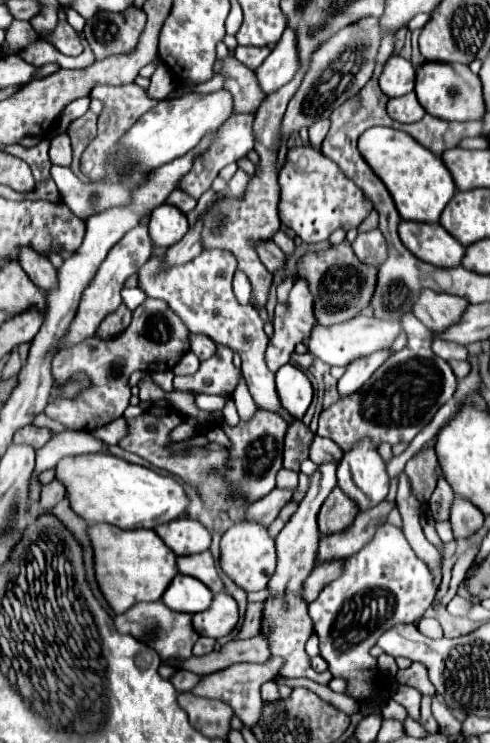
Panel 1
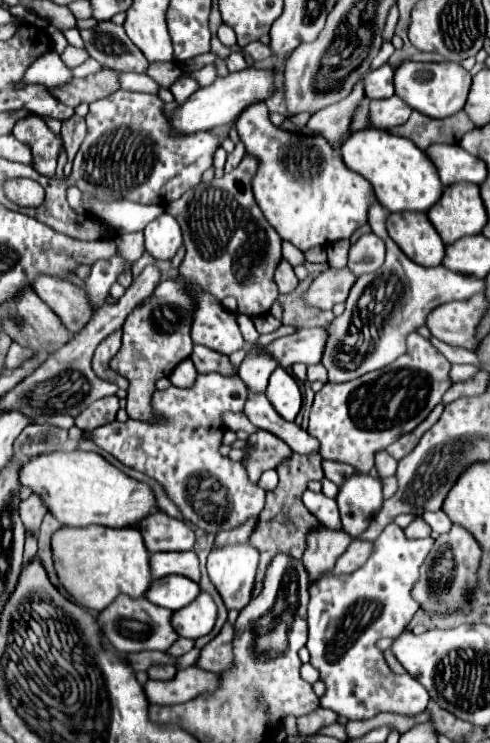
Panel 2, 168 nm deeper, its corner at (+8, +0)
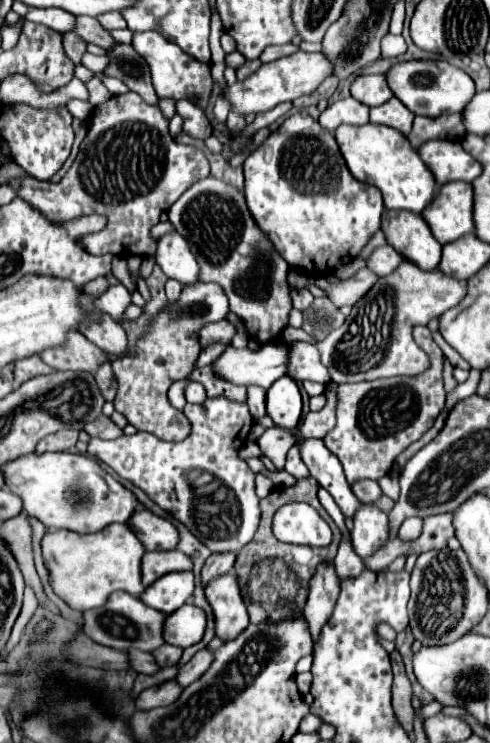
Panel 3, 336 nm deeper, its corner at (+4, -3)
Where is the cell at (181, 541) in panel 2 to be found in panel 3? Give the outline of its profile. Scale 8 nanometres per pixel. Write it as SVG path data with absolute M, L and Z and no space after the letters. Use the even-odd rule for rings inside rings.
M146 508L136 510L128 520L128 526L146 550L174 550L178 546L180 534L176 526L170 520L156 516Z

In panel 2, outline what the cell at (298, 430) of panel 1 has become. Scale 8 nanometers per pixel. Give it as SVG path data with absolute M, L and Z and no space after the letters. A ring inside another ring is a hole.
M292 455L292 459L278 467L280 483L276 489L266 493L266 505L264 511L258 515L258 523L248 539L248 545L258 549L262 563L270 563L276 553L286 553L294 559L302 559L302 553L306 551L306 537L320 527L320 521L304 507L302 493L306 491L310 481L322 481L322 459L320 455Z

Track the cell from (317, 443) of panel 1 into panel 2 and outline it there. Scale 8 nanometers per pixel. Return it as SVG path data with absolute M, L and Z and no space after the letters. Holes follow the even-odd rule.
M324 461L322 463L322 469L324 469L324 475L332 481L332 483L336 483L338 487L348 479L348 477L352 477L356 471L352 469L352 467L348 467L346 463L332 463L332 461Z

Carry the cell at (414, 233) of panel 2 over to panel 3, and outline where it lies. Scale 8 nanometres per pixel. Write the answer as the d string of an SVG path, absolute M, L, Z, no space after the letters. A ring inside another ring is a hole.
M384 210L382 232L386 242L406 260L414 262L422 270L438 268L442 246L436 242L430 226L420 214L408 210Z

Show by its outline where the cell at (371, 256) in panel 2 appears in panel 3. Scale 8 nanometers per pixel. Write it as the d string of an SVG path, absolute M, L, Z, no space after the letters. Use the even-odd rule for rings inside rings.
M384 244L384 246L378 246L372 256L366 260L366 268L370 268L372 272L376 272L376 276L386 276L390 274L404 258L390 246L390 244Z

